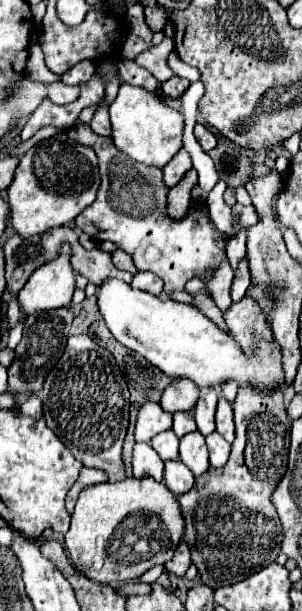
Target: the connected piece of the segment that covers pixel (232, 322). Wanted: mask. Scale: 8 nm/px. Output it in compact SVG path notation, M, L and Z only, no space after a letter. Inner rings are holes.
M245 296L239 304L233 304L231 310L227 310L223 316L233 338L237 338L245 354L253 350L253 342L257 342L257 338L265 338L265 342L273 342L273 334L265 316L249 296Z

